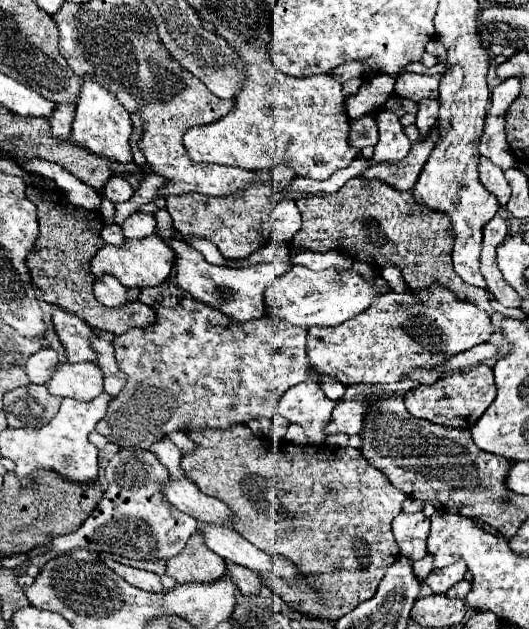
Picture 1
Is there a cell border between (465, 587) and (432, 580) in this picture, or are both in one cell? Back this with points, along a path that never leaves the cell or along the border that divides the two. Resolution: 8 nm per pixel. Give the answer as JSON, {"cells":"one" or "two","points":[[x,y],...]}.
{"cells":"two","points":[[447,594],[447,591],[451,587],[453,587],[453,585],[456,585],[457,583],[459,583],[459,581],[462,581],[464,579]]}

